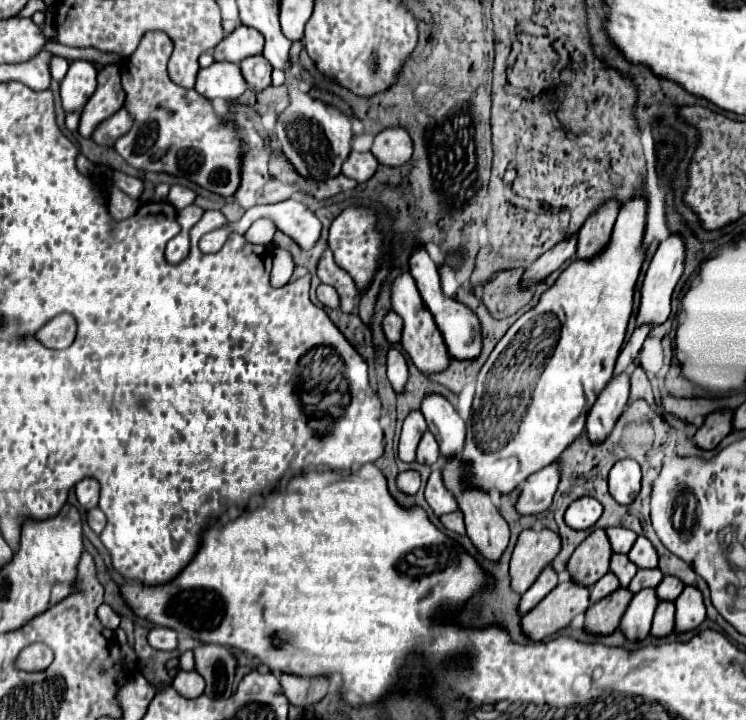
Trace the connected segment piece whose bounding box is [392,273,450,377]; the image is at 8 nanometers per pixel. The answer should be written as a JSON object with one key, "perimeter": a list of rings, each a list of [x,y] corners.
{"perimeter":[[[402,273],[392,287],[392,309],[404,319],[404,331],[402,331],[402,349],[410,355],[412,363],[426,375],[442,373],[450,365],[450,355],[446,353],[446,345],[442,341],[442,335],[438,333],[438,327],[434,325],[434,319],[430,317],[430,311],[422,303],[422,297],[414,285],[414,279],[410,273]]]}

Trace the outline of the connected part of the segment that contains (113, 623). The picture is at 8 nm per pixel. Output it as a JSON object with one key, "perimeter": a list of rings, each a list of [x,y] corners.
{"perimeter":[[[106,603],[98,607],[98,619],[102,621],[102,625],[108,627],[108,629],[118,629],[118,625],[120,625],[121,622],[121,617],[118,617],[118,615],[112,611],[112,607],[108,607]]]}

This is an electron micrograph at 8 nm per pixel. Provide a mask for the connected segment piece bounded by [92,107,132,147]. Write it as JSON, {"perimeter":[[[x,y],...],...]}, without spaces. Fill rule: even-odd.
{"perimeter":[[[122,107],[118,113],[110,115],[108,119],[104,119],[104,121],[94,129],[92,139],[94,139],[98,145],[108,145],[108,147],[112,147],[114,141],[116,141],[118,137],[122,137],[122,135],[130,129],[130,125],[132,125],[132,117],[130,117],[130,113]]]}

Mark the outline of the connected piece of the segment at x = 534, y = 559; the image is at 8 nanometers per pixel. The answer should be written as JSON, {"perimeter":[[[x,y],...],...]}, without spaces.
{"perimeter":[[[550,529],[520,533],[510,559],[510,587],[516,593],[524,593],[538,579],[540,571],[552,563],[560,551],[560,537]]]}

